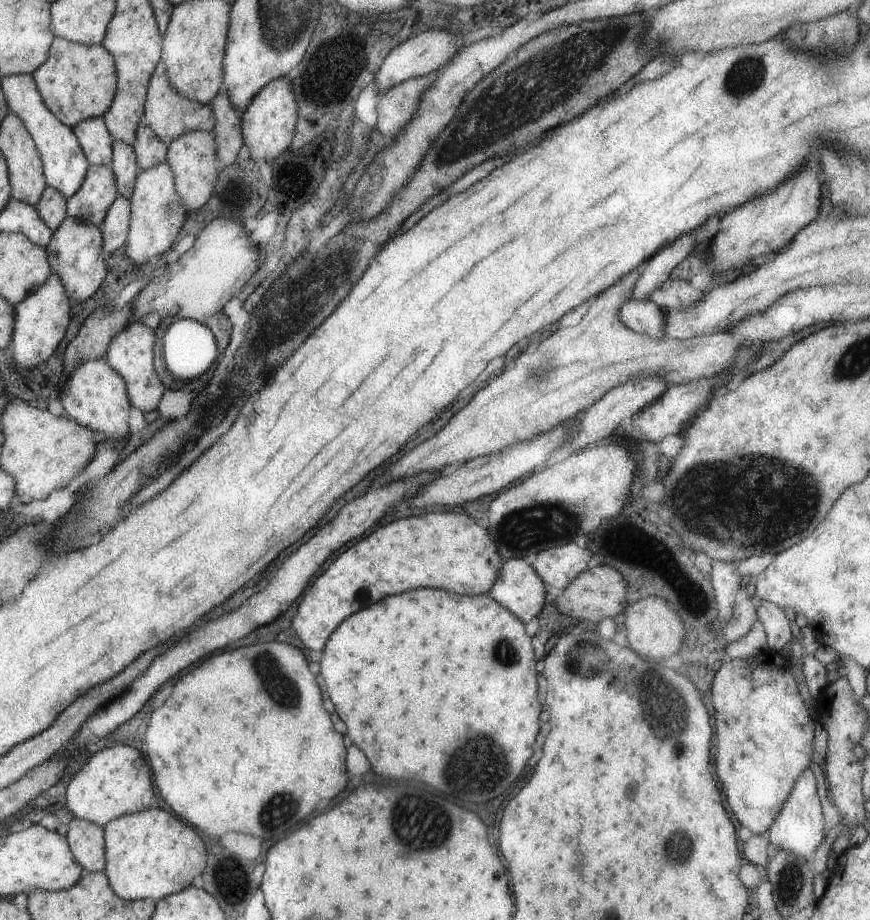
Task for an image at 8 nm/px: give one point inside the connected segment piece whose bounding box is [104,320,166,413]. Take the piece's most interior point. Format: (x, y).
(131, 353)

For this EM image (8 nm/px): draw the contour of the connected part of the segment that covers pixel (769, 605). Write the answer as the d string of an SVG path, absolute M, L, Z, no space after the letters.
M761 601L757 606L757 617L765 628L768 648L780 652L786 644L790 643L793 635L790 620L786 617L783 608L770 601Z

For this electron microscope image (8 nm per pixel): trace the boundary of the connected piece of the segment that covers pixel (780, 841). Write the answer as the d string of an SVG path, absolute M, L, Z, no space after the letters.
M808 767L799 776L782 810L769 828L770 848L785 850L811 862L816 848L822 844L824 838L824 814L816 791L816 776Z

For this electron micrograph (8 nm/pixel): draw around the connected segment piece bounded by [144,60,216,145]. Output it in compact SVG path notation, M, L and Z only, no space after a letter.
M161 60L156 65L156 70L150 79L145 102L144 122L161 141L169 145L181 134L193 130L214 130L216 119L211 106L211 103L196 103L195 100L187 99L184 95L180 95L178 91L175 91L175 88L171 86L171 82L168 80L167 68Z

